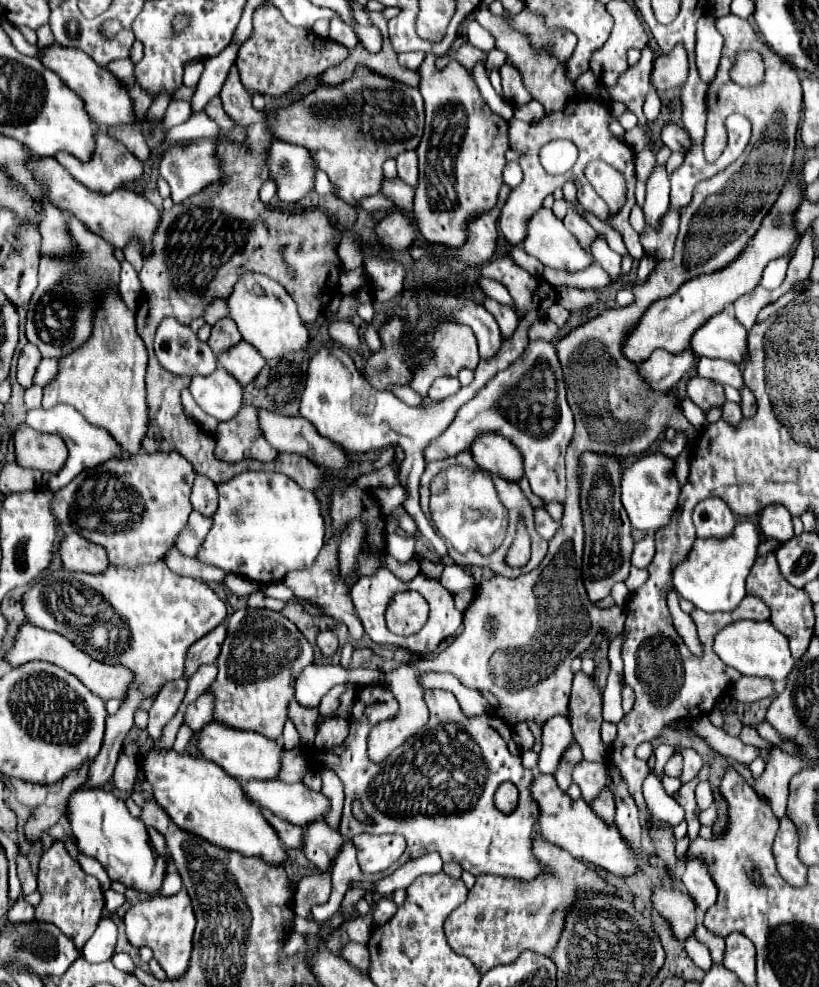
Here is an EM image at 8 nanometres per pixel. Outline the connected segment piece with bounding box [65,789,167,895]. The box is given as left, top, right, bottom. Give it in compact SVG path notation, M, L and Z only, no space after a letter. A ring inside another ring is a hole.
M77 789L69 797L65 817L71 823L79 849L95 857L113 881L121 881L129 889L137 889L149 895L157 895L167 875L167 863L161 855L153 853L147 829L141 819L131 817L125 801L117 799L105 789Z

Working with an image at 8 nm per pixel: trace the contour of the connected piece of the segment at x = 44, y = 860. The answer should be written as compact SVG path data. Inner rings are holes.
M55 841L43 853L43 857L39 861L37 879L39 879L41 903L37 905L35 917L57 925L79 949L83 949L87 939L97 929L97 923L101 919L101 911L105 907L105 899L103 899L103 891L99 887L99 881L81 869L81 865L67 853L63 841Z

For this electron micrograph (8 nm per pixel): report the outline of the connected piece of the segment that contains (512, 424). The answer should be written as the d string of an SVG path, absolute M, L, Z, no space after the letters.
M531 341L511 367L489 379L489 383L457 411L451 425L425 447L423 457L429 463L469 451L471 443L483 433L499 433L519 447L525 457L525 477L535 495L547 503L565 501L563 455L573 437L573 413L565 399L565 381L553 343Z

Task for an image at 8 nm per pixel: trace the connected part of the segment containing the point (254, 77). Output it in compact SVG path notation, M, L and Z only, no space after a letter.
M257 5L253 13L253 27L255 27L253 37L241 45L239 57L235 63L239 69L243 87L251 93L281 97L289 89L293 89L299 81L307 77L317 77L325 69L341 65L349 57L347 47L327 41L327 39L319 39L311 31L291 27L283 19L277 7Z

